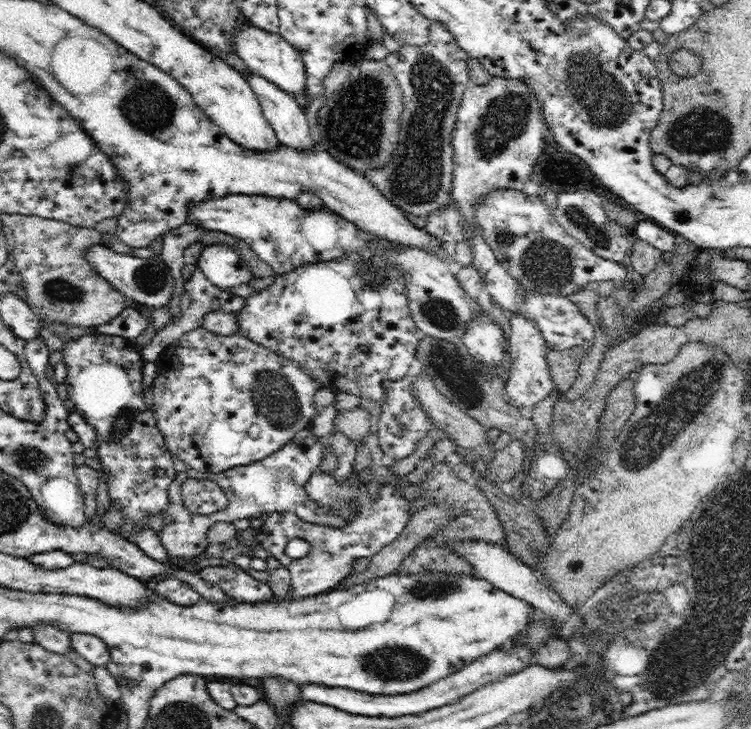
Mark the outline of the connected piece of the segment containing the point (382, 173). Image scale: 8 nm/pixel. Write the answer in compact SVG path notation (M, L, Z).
M431 22L428 42L424 46L401 44L398 52L390 53L385 58L403 90L404 110L399 120L398 148L396 148L395 156L390 164L386 164L382 168L372 168L363 175L394 206L401 208L405 213L411 212L416 216L425 217L452 200L450 190L452 190L452 168L454 168L455 158L451 143L452 128L456 124L464 88L470 84L469 57L468 53L456 43L456 37L452 35L452 31L448 31L448 28L440 22Z

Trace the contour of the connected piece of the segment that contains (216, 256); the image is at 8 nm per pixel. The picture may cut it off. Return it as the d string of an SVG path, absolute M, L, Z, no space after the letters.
M218 243L205 246L196 266L212 284L229 292L230 288L247 284L254 277L246 264L232 247Z

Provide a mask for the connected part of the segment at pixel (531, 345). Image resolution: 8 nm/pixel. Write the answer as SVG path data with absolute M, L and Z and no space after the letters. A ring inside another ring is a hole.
M515 312L507 314L506 319L511 325L508 355L512 366L505 390L509 404L522 412L526 408L533 409L541 400L556 391L552 377L550 377L548 361L546 361L546 352L548 352L549 347L533 320Z

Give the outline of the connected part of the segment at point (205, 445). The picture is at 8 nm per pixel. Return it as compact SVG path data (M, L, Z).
M202 326L184 333L161 356L164 368L154 380L153 414L170 452L189 468L222 472L234 466L258 462L280 450L303 429L310 429L316 408L314 395L320 386L297 364L251 341L239 332L222 336Z

